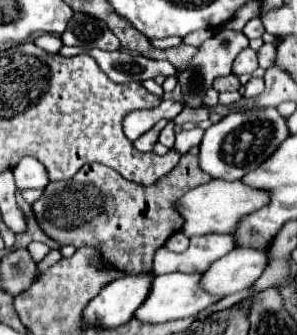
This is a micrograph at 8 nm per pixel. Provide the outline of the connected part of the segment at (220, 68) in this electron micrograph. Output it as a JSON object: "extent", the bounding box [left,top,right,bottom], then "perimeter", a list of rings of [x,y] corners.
{"extent":[177,30,249,108],"perimeter":[[[220,30],[214,36],[205,40],[199,48],[197,48],[197,54],[193,56],[191,64],[177,74],[179,78],[179,84],[181,84],[181,90],[183,90],[183,106],[189,106],[189,108],[201,108],[205,106],[203,98],[205,98],[205,92],[211,88],[213,80],[215,78],[221,78],[221,76],[227,76],[231,74],[231,66],[233,66],[233,60],[237,58],[237,54],[249,46],[249,39],[243,36],[241,32],[233,30]]]}

